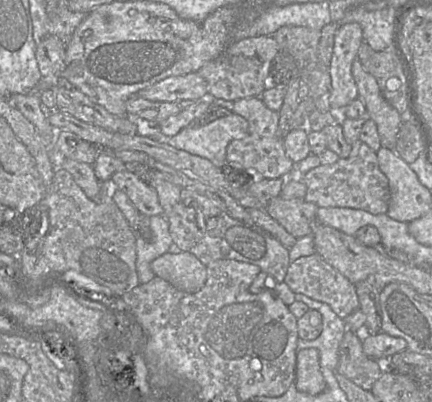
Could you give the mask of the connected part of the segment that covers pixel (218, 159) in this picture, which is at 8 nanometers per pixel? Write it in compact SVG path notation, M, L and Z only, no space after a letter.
M231 113L202 127L186 127L170 138L164 138L168 145L200 156L219 168L226 163L226 148L232 140L244 138L248 122L242 116Z

